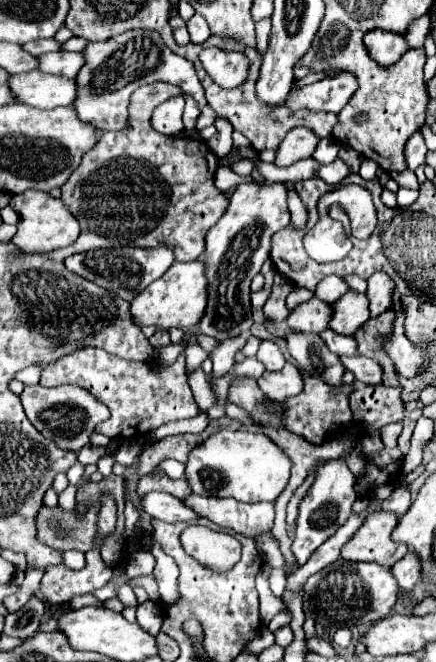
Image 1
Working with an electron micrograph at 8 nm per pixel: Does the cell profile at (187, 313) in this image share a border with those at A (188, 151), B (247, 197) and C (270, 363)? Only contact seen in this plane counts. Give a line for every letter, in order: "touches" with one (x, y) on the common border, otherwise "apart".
A: touches (189, 261)
B: touches (206, 292)
C: apart

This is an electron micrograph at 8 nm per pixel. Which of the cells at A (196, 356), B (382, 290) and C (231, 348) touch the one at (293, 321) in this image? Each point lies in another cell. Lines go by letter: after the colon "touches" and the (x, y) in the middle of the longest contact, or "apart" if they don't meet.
A: apart
B: apart
C: apart

